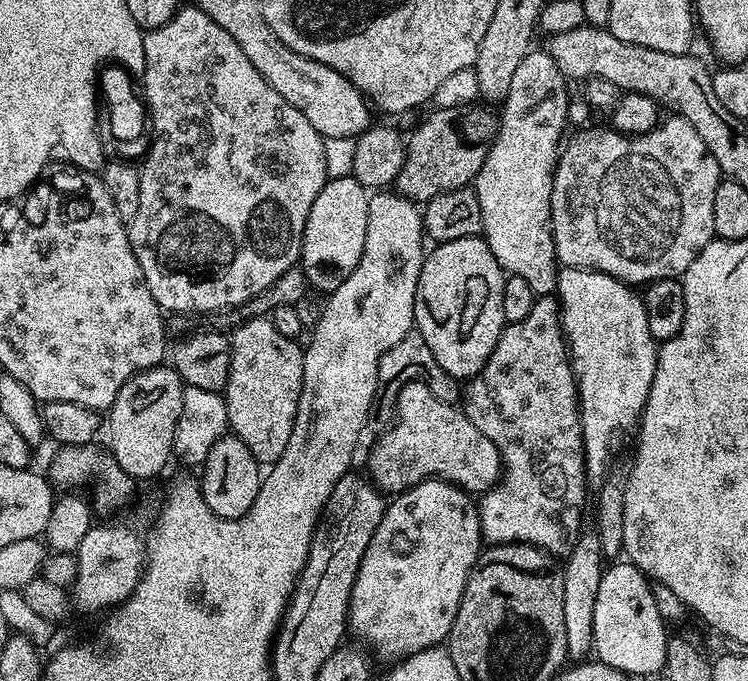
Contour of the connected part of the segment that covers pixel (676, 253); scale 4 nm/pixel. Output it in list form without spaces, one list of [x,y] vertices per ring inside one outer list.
[[[672,114],[661,119],[656,127],[643,134],[621,134],[615,130],[603,132],[600,128],[592,128],[589,132],[580,132],[572,141],[563,145],[560,158],[556,162],[556,173],[552,175],[552,237],[557,261],[566,268],[585,268],[602,274],[610,274],[614,278],[633,286],[644,286],[649,282],[683,277],[684,271],[694,262],[694,258],[716,236],[714,230],[714,190],[718,190],[722,173],[718,162],[714,162],[714,154],[706,150],[706,142],[698,138],[698,130],[690,126],[682,117]]]

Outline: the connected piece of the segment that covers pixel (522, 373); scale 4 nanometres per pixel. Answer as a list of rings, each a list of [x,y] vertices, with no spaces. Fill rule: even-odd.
[[[555,295],[537,298],[534,302],[534,310],[530,310],[530,314],[526,314],[526,318],[522,322],[504,325],[490,358],[486,358],[486,366],[482,366],[480,373],[463,385],[462,411],[470,418],[470,422],[474,422],[474,426],[478,426],[478,430],[482,430],[482,434],[486,434],[486,438],[490,438],[490,442],[494,442],[494,446],[498,448],[502,465],[499,484],[491,488],[489,492],[483,493],[478,500],[481,537],[492,546],[532,544],[553,557],[567,557],[585,527],[584,507],[587,504],[589,507],[590,504],[590,496],[588,500],[590,481],[584,472],[584,440],[580,436],[580,399],[576,393],[576,379],[572,373],[572,363],[568,360],[568,341],[564,338],[564,327],[560,324],[560,301],[556,299]]]

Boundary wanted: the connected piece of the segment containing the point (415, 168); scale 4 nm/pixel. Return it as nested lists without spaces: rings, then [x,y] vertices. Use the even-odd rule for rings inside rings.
[[[475,103],[440,108],[407,137],[404,164],[394,183],[400,195],[425,204],[438,194],[469,187],[475,181],[498,131],[497,113],[483,103]]]

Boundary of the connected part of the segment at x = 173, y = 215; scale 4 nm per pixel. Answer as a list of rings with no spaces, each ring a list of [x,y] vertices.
[[[191,6],[176,9],[174,18],[166,22],[166,26],[149,28],[144,32],[144,49],[146,50],[146,66],[142,83],[142,99],[150,121],[152,144],[147,145],[144,165],[139,165],[140,196],[138,214],[128,224],[130,246],[134,250],[134,258],[138,258],[138,266],[142,266],[142,274],[146,278],[146,286],[150,286],[150,294],[154,302],[165,313],[168,312],[220,312],[223,308],[236,308],[248,303],[262,290],[266,290],[286,270],[297,267],[300,258],[300,247],[306,230],[306,218],[310,214],[310,206],[314,206],[314,198],[329,181],[326,170],[326,157],[323,149],[324,137],[306,122],[306,118],[258,70],[254,70],[250,58],[242,54],[242,46],[214,22],[202,10]]]

